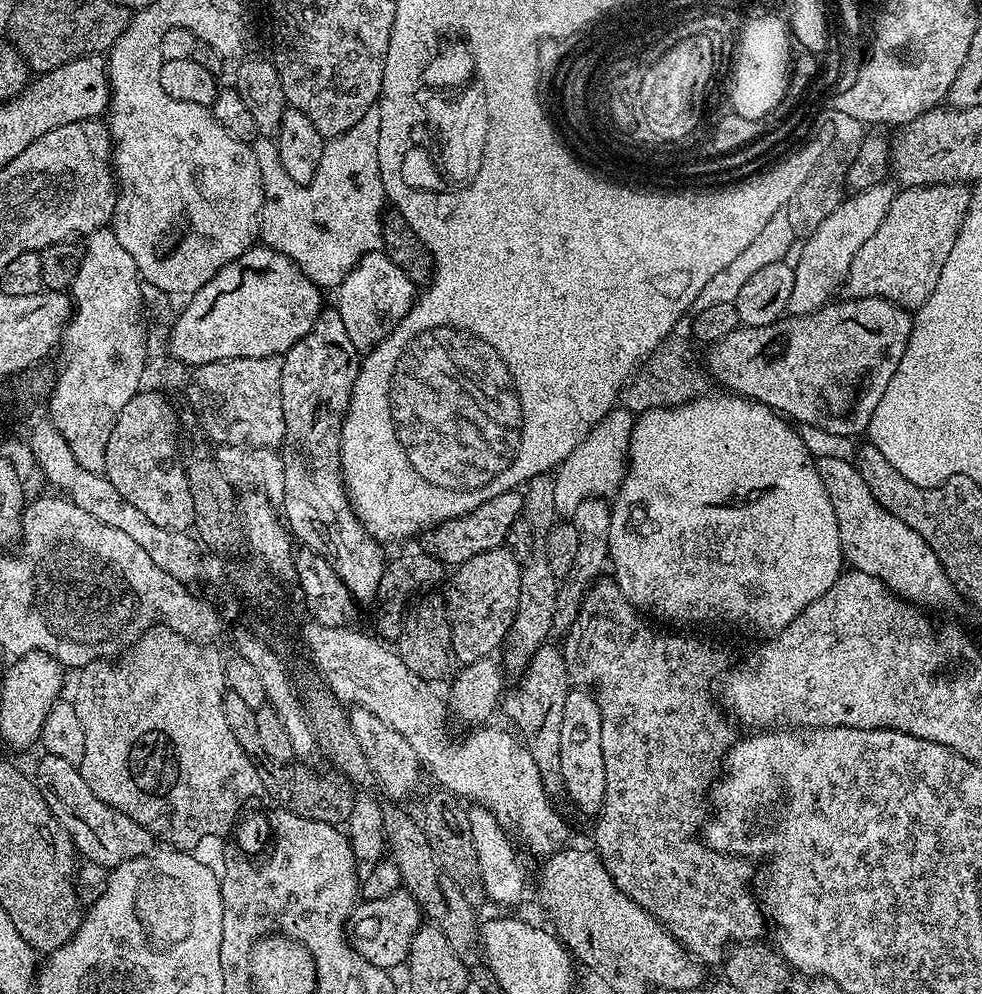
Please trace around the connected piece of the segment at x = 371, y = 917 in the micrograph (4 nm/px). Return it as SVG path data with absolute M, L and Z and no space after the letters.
M397 890L386 898L357 903L346 925L348 943L358 954L362 954L362 958L366 958L366 962L391 970L407 961L421 923L419 902L407 890Z

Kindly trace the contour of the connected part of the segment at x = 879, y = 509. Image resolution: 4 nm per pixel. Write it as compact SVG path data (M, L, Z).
M840 456L819 457L816 470L818 478L822 478L822 486L826 486L826 494L830 494L830 506L834 506L840 549L845 561L855 571L878 578L889 592L896 593L901 600L925 609L958 600L956 585L944 573L936 551L916 530L906 526L906 522L890 514L890 510L876 501L853 461L851 464Z

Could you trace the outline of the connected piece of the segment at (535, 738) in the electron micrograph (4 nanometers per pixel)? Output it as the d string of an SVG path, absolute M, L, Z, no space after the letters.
M552 642L541 644L540 649L528 661L528 667L522 673L520 688L507 693L508 716L520 727L519 735L530 750L542 782L549 793L559 793L562 788L562 714L566 707L566 698L570 691L570 681L563 651Z

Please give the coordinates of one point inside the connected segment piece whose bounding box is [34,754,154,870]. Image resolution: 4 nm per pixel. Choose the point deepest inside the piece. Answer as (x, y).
(101, 835)

